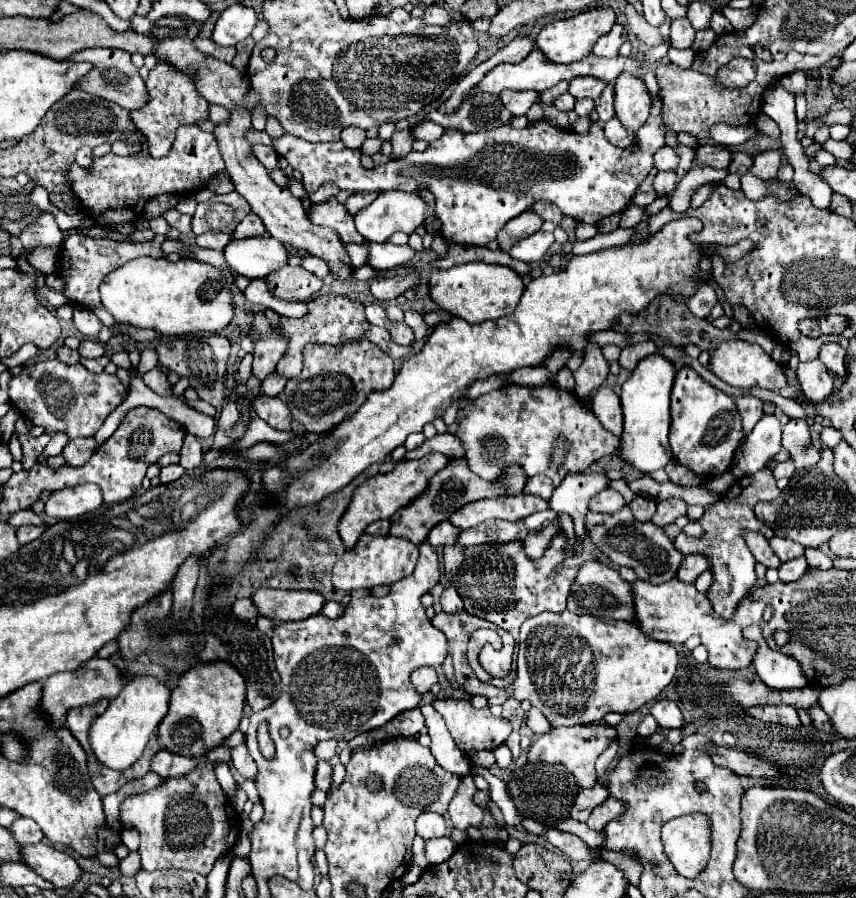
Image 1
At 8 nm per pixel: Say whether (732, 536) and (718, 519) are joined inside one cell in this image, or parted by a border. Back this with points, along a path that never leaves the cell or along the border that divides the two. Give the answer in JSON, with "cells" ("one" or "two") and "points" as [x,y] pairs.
{"cells":"one","points":[[728,526]]}

